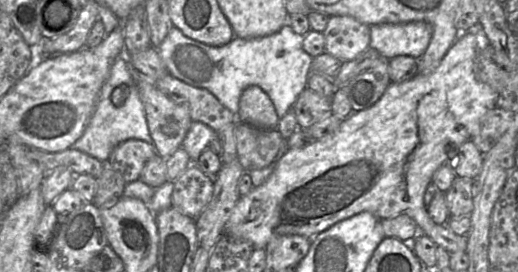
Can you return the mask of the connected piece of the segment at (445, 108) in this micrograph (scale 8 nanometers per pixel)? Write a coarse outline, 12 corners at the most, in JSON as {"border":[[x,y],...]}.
{"border":[[480,29],[287,149],[223,233],[264,248],[361,212],[467,238],[424,193],[500,94]]}

